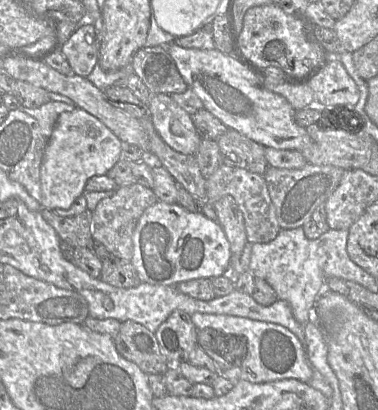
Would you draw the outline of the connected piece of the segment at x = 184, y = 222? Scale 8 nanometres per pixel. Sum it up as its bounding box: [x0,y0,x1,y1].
[130,200,231,286]

